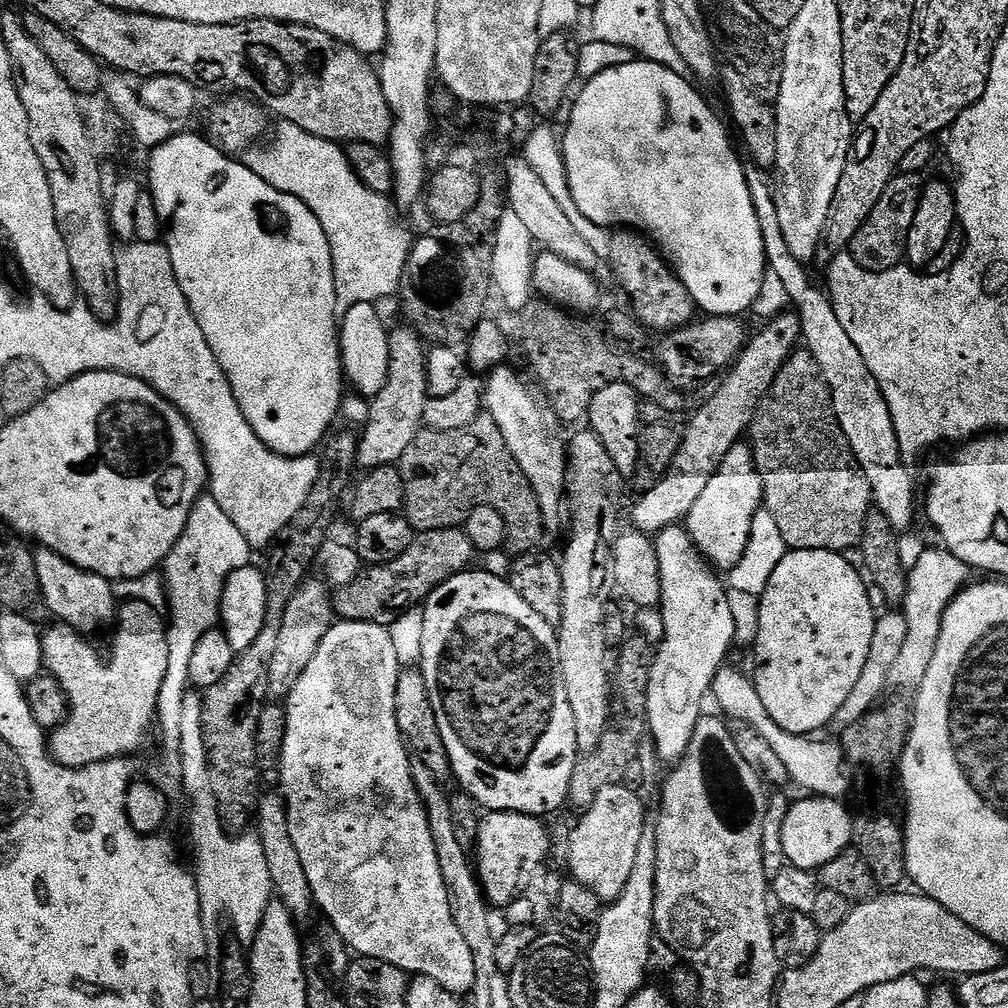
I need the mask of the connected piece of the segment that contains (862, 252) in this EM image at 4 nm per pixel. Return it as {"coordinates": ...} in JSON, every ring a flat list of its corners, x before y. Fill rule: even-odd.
{"coordinates":[[906,172,897,175,891,184,886,186,882,198,878,198,878,206,870,210,870,218,854,234,850,245,852,259,860,263,860,267,868,272,885,272,896,268,905,259,910,238,910,226,914,226,914,214,918,214,920,190,926,183,923,175]]}

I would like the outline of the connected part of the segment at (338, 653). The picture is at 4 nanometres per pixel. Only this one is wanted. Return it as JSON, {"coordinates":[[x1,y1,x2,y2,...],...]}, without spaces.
{"coordinates":[[341,619,333,623,326,638,322,638,318,654,310,658,310,666,306,666,302,678,298,678,294,690,286,698,286,734,279,758,278,788,284,797,284,809,288,812,290,838,294,842,294,850,298,850,298,858,302,858,302,870,306,870,306,882,310,882,315,907,324,911,328,919,325,921,336,929,349,949,357,957,378,958,382,962,390,962,390,966,398,966,403,972,430,978,447,992,468,994,474,986,474,954,470,954,470,946,466,946,466,938,462,938,452,917,446,882,442,878,434,838,430,834,430,822,422,798,414,786,409,749,400,734,394,694,398,690,402,663,396,640,388,632,391,631,382,624]]}

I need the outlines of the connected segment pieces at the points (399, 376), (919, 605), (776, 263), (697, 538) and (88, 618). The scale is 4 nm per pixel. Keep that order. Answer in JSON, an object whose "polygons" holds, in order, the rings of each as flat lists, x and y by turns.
{"polygons":[[[392,328,388,333,388,373,382,390,371,397,364,433,359,433,357,465,364,470,399,465,410,442,422,431,424,411,430,399,430,356,425,341,411,328]],[[925,547,922,558,918,558,918,566,914,566,908,573,908,593,902,605,908,633,906,643,902,646,902,654,898,654,898,662,894,662,891,679,893,685,920,685,930,666,930,658,934,658,934,650,938,646,944,615,950,602,970,583,968,564,962,562,962,558,954,558,954,554,950,554,947,548,935,547]],[[756,166,745,167,744,174,750,186,754,214,758,214,758,226,762,226,762,242,766,250,768,268,772,274,782,278,786,294,791,300,791,307,798,310,807,351,815,356,822,370,824,381,832,395,832,408,836,411,838,422,846,434,852,453,855,454,856,464,870,482,873,505,877,513,880,512,886,518,885,523,898,534,903,533,913,525,911,522,916,510,914,480,905,466,907,463,898,446,893,419,890,418,884,395,880,392,880,384,871,370,862,366,860,352,854,346,854,342,850,342,850,334,842,330,842,322,838,322,827,291,823,287,815,288,812,285,812,280,804,269,807,268,805,261,794,258,794,254,790,254,790,250,787,249,786,237,782,234,781,224,778,223,776,194,769,177,767,180,764,177,767,175]],[[744,442,735,444,718,466,714,478,710,478,706,490,702,490,698,502,694,502,694,510,690,510,686,521,696,549,713,569,731,570,742,562,742,554,746,554,746,546,750,542,752,523,763,502,764,487,751,447]],[[37,547,34,552,36,574,40,583,40,595,49,613,59,623,68,624,81,634,93,634,99,628,113,623,118,615,118,601,112,592,112,584,93,572,74,566,48,548]]]}

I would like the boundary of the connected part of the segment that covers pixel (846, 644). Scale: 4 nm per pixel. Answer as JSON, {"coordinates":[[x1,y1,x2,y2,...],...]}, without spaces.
{"coordinates":[[791,549,782,558,782,562,778,562,778,570,774,570,774,574,770,574,768,588,759,596,758,634,754,645,754,652,756,652,754,683,758,690,758,698,762,698,762,706,766,706,766,714,770,714,770,718,774,722,778,722,778,726,782,726,782,730,795,736,811,737,813,734,819,733,816,732,819,728,827,729,834,714,838,714,838,710,846,702,846,698,850,698,850,690,854,690,858,677,862,675,862,666,866,666,866,654,870,654,870,641,874,639,874,626,878,619,878,612,872,609,872,600,868,597,870,588,861,569,857,565,856,569,848,559,847,555,830,550]]}

